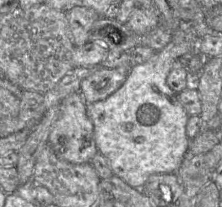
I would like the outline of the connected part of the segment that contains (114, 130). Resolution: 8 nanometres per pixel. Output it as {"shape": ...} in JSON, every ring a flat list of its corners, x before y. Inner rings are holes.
{"shape":[[183,25,173,32,171,42,163,49,156,51,151,59,143,64,134,65,124,84,104,100,86,105,87,116,93,123,94,139,98,152,108,160,113,175,119,177,129,186,143,186,150,175,176,173,188,150,190,139,186,135,186,113,175,93,167,85,167,76,175,60,188,53,198,52,199,37,190,25]]}

